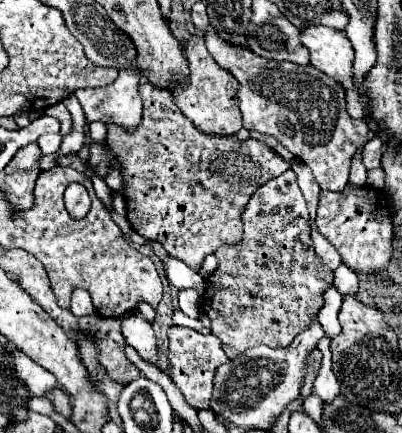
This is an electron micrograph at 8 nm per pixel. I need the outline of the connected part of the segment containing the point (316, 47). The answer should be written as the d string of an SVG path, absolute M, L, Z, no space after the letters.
M307 27L301 31L301 43L311 51L311 65L333 77L339 85L353 79L353 45L343 31L329 27Z

